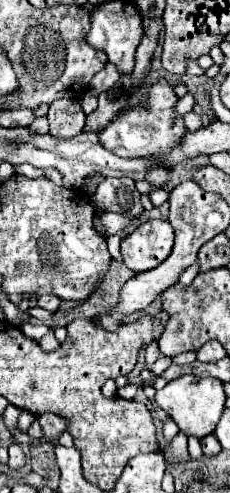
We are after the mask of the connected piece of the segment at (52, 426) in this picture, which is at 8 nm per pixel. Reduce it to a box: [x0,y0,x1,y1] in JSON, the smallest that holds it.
[38,414,68,436]

